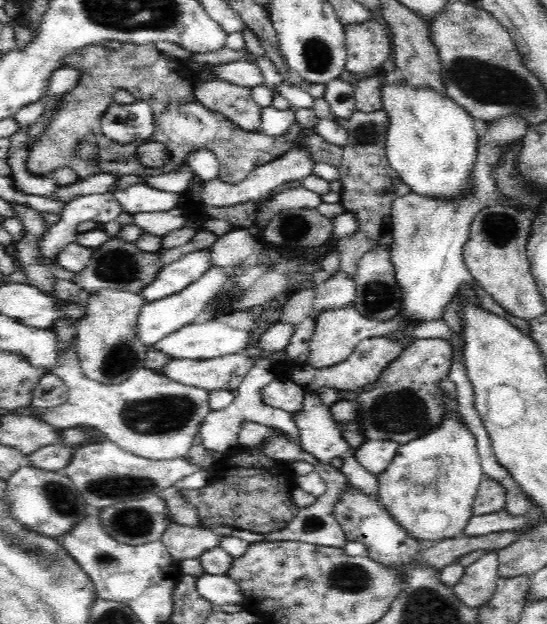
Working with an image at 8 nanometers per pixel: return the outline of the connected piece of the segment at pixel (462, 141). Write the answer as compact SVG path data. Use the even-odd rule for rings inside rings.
M384 81L383 87L381 88L381 99L383 109L386 111L389 118L386 135L386 155L390 166L398 172L400 179L408 184L410 192L418 193L422 196L436 197L436 199L457 199L458 197L465 195L471 189L471 180L469 180L469 176L471 175L473 165L476 164L476 158L478 158L477 144L479 136L474 129L475 118L472 117L466 109L463 109L456 101L452 100L450 97L446 97L444 93L440 93L436 91L436 89L412 87L412 85L408 85L408 83L387 83Z

